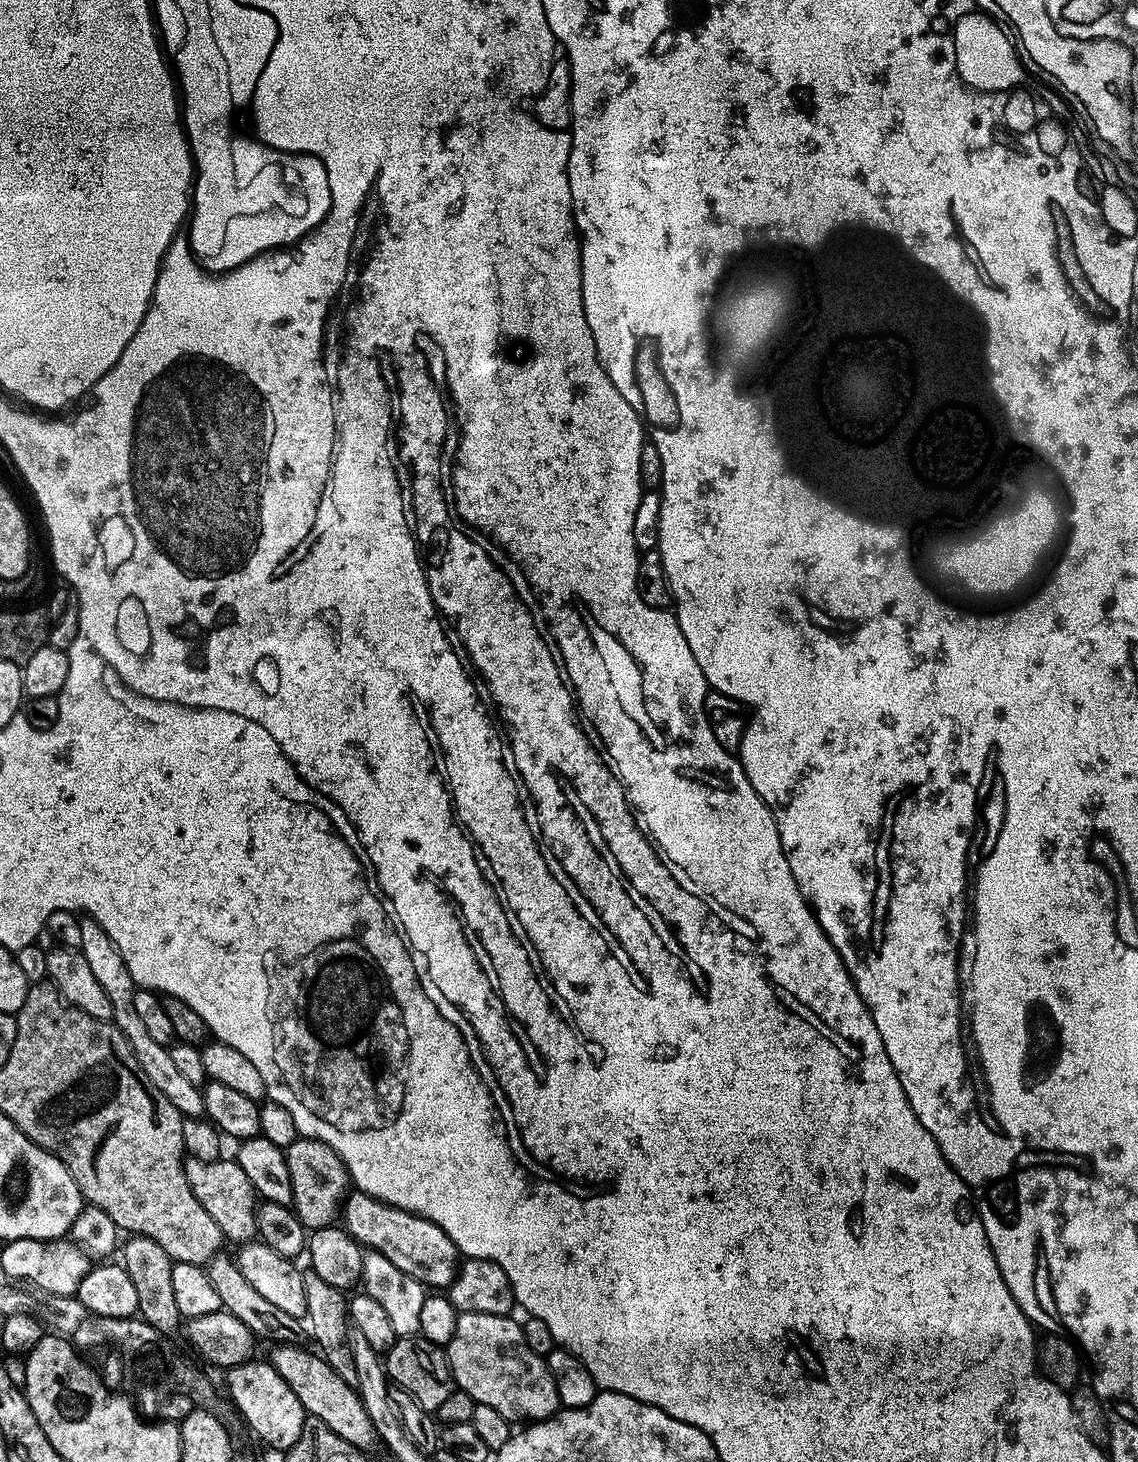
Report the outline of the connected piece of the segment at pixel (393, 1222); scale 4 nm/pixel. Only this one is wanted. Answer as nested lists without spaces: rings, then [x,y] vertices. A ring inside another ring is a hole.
[[[359,1190],[353,1191],[343,1201],[342,1216],[343,1212],[344,1224],[342,1223],[342,1228],[347,1235],[351,1236],[357,1244],[365,1249],[382,1254],[382,1258],[390,1258],[390,1262],[394,1262],[394,1266],[398,1266],[398,1270],[402,1270],[402,1274],[410,1274],[410,1278],[414,1278],[419,1284],[432,1290],[444,1290],[456,1276],[458,1253],[454,1242],[434,1222],[416,1216],[412,1212],[404,1212],[401,1208],[392,1208],[390,1205],[383,1204],[380,1200],[375,1200],[374,1197]]]

